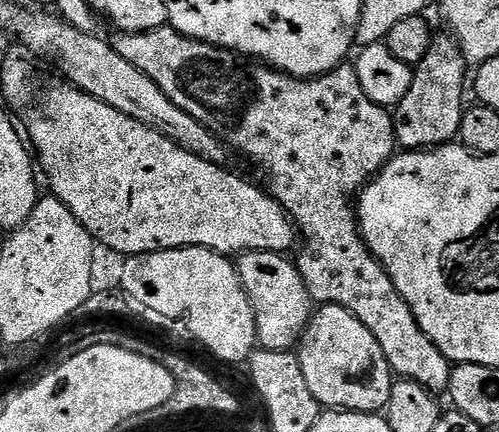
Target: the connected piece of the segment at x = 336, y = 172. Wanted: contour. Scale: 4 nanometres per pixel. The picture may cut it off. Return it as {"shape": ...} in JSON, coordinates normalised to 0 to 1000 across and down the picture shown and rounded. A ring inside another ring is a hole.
{"shape":[[[337,58],[313,63],[301,72],[234,72],[228,83],[222,90],[224,109],[248,139],[259,141],[263,150],[291,169],[303,188],[311,188],[319,206],[359,252],[367,252],[369,262],[381,264],[383,271],[399,280],[401,289],[411,292],[427,313],[435,313],[461,352],[477,350],[487,366],[501,368],[539,412],[537,449],[545,451],[549,465],[577,493],[599,537],[599,579],[591,590],[595,630],[607,641],[629,704],[657,706],[669,701],[687,715],[695,715],[711,734],[719,734],[719,743],[727,743],[727,752],[735,752],[735,762],[743,762],[743,780],[752,780],[752,789],[760,789],[760,808],[768,808],[768,826],[776,826],[790,870],[832,882],[870,910],[890,907],[900,894],[900,875],[908,861],[900,831],[868,796],[864,780],[856,780],[856,771],[848,771],[848,762],[840,762],[840,743],[832,743],[832,725],[824,725],[816,697],[808,697],[800,669],[792,669],[784,641],[768,623],[764,606],[743,588],[731,556],[723,551],[711,463],[717,458],[723,435],[780,380],[800,338],[794,322],[794,299],[788,294],[788,266],[774,250],[752,243],[752,234],[743,234],[743,225],[735,225],[735,215],[727,215],[727,197],[719,197],[713,153],[685,150],[651,174],[633,174],[627,183],[595,183],[587,174],[573,174],[571,167],[555,164],[521,141],[501,141],[497,134],[477,127],[471,118],[459,118],[453,109],[433,109],[427,100],[409,100],[397,90],[375,86]]]}

